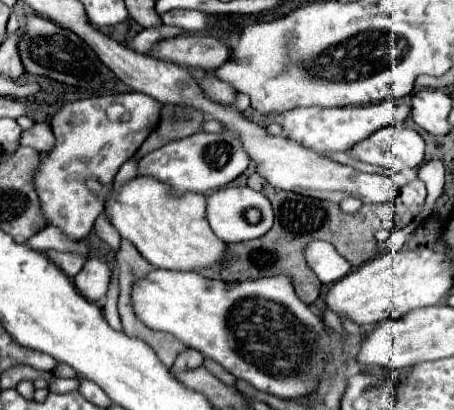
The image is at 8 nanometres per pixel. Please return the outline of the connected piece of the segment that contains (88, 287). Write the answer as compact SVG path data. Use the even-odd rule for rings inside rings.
M90 257L86 259L82 271L74 277L74 285L88 301L100 301L102 297L106 297L110 275L112 271L104 259Z

